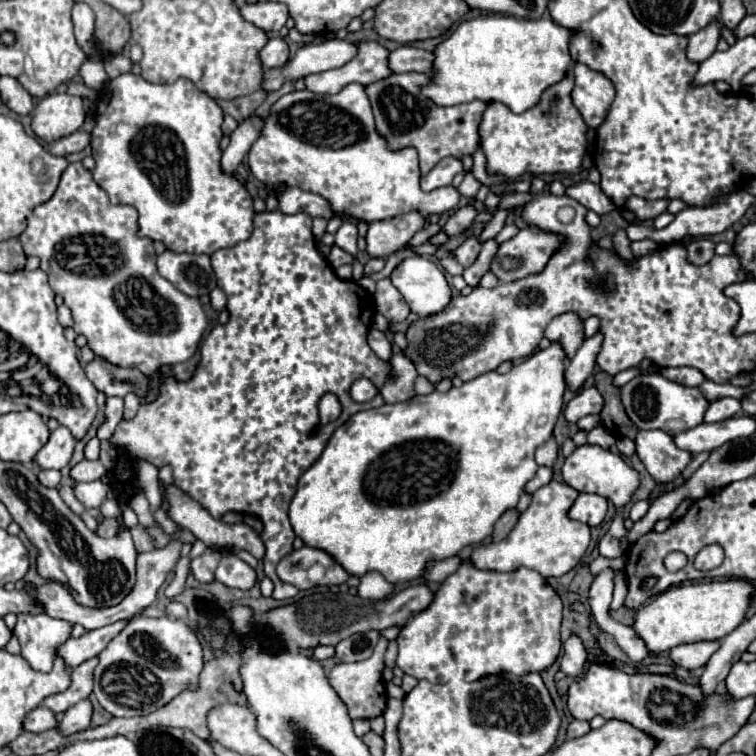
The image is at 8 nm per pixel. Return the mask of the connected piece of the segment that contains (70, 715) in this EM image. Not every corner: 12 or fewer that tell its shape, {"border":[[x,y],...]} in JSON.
{"border":[[81,700],[63,714],[63,736],[87,730],[93,706]]}

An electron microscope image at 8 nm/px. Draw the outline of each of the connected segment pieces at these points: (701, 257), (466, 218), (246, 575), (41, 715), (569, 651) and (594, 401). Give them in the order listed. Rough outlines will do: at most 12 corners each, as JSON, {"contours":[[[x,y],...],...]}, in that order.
{"contours":[[[695,238],[689,262],[707,264],[715,256],[711,238]],[[471,204],[451,214],[443,226],[445,234],[469,230],[477,212]],[[225,550],[215,580],[249,590],[255,570],[233,550]],[[45,706],[33,708],[23,730],[45,732],[57,726],[55,714]],[[577,636],[563,644],[561,670],[581,676],[587,650]],[[597,388],[579,390],[567,404],[565,418],[577,422],[603,410]]]}

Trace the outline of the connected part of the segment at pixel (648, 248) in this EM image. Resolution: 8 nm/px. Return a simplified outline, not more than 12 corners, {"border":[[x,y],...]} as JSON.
{"border":[[639,240],[631,244],[633,254],[643,254],[657,250],[653,240]]}

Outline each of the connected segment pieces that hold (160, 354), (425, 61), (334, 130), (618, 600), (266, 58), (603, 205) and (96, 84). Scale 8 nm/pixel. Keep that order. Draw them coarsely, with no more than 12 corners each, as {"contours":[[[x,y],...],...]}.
{"contours":[[[81,162],[19,242],[95,356],[153,374],[207,316]],[[401,46],[389,70],[429,74],[429,52]],[[365,86],[271,106],[247,154],[263,184],[367,222],[457,208],[391,152]],[[615,574],[611,610],[621,608],[627,596],[627,578]],[[271,38],[259,52],[265,68],[283,66],[289,46]],[[583,180],[565,194],[599,216],[613,210],[599,184]],[[85,60],[79,74],[93,90],[109,84],[101,62]]]}

